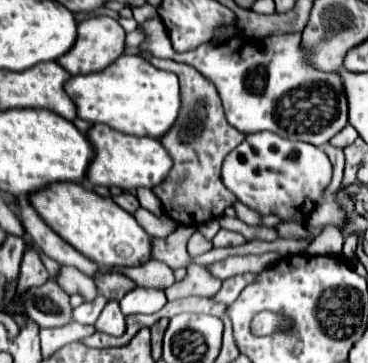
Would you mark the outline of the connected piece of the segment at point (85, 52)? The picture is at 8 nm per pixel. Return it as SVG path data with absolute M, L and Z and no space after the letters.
M107 16L87 18L83 22L79 22L79 30L77 32L79 34L77 34L75 48L71 48L71 52L67 52L67 56L63 56L63 58L57 60L73 76L75 74L101 72L107 66L111 66L117 58L121 58L125 54L125 30L113 18L107 18Z

